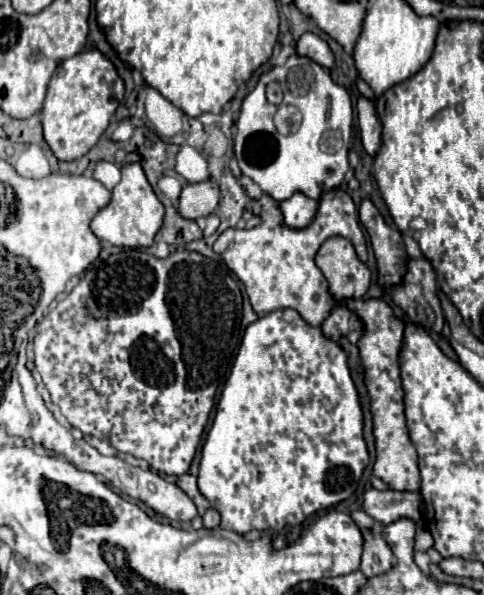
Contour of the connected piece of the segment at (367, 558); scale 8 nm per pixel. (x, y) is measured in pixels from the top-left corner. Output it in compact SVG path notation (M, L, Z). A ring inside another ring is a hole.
M362 509L352 511L350 517L354 519L356 527L360 529L364 537L364 553L362 553L360 571L366 577L374 577L374 575L382 575L388 569L392 569L394 555L384 539L384 525Z

